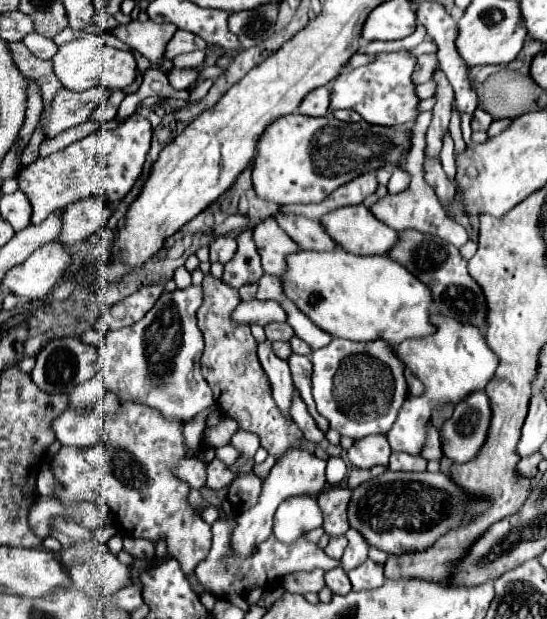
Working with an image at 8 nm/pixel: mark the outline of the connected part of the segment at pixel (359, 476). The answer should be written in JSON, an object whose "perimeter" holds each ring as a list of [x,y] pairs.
{"perimeter":[[[372,467],[368,471],[364,471],[364,469],[352,469],[350,475],[348,475],[348,485],[354,489],[354,487],[358,487],[364,481],[368,481],[368,479],[372,479],[376,475],[382,475],[384,471],[386,471],[386,467]]]}

